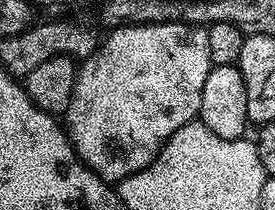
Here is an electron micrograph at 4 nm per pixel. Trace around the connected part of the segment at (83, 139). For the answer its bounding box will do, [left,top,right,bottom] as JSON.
[65,23,213,182]

